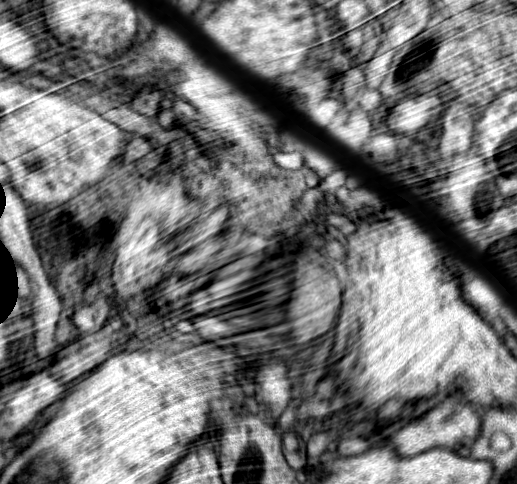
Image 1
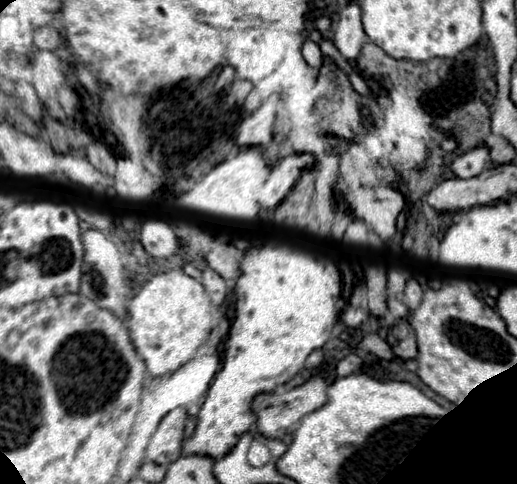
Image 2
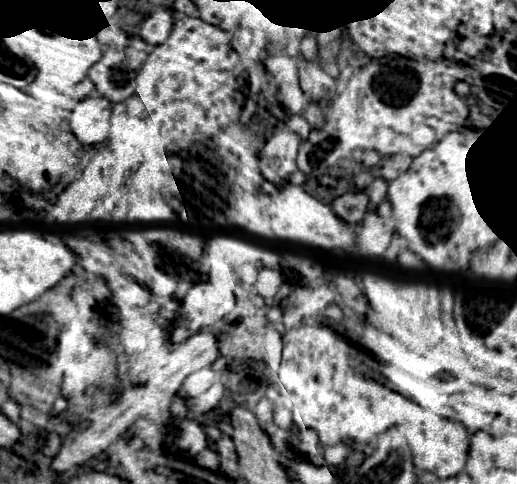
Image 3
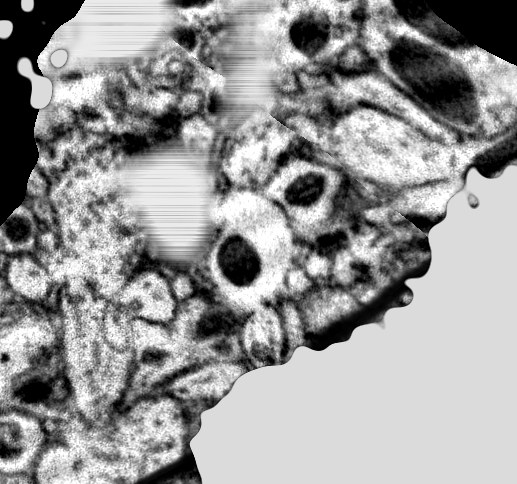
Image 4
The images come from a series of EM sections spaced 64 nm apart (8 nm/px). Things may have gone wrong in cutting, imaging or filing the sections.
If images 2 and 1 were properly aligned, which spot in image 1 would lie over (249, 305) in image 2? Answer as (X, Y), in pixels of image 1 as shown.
(426, 266)

